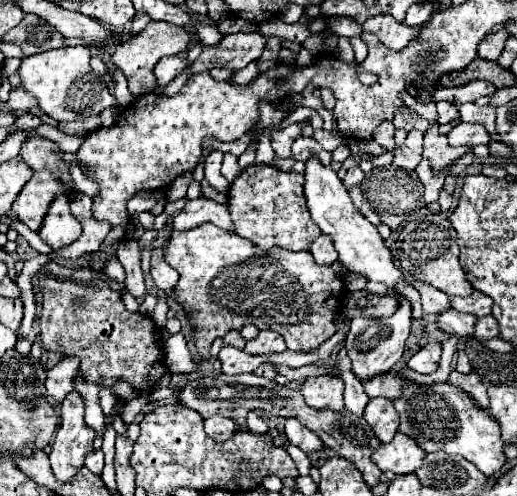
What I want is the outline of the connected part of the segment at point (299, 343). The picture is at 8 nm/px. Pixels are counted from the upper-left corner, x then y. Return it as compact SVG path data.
M203 223L185 233L173 231L165 261L179 271L179 281L171 291L167 291L167 299L189 309L191 341L201 361L209 359L211 345L217 337L225 337L229 331L243 329L249 323L259 329L281 333L287 341L289 351L315 351L335 333L331 315L343 303L345 283L335 277L329 265L317 265L309 251L297 253L281 247L263 251L261 247L255 247L255 243L239 237L235 231L223 231L213 223Z

